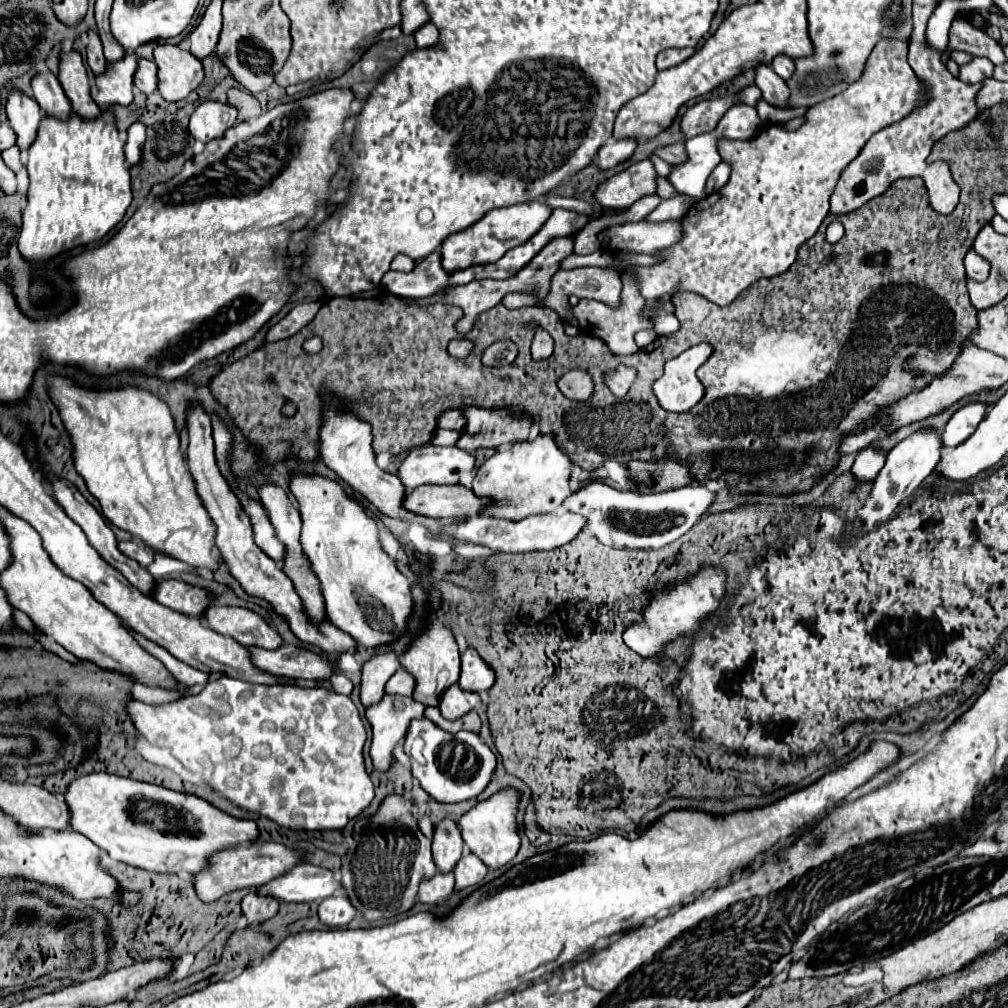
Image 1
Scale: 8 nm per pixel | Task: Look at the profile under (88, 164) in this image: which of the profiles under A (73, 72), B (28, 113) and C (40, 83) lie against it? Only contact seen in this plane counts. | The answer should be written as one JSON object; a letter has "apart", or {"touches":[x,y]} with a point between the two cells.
{"A":{"touches":[86,119]},"B":{"touches":[35,138]},"C":{"touches":[57,118]}}

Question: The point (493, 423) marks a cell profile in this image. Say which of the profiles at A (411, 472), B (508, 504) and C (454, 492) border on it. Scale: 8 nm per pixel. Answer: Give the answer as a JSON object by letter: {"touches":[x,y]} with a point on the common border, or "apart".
{"A":{"touches":[463,450]},"B":{"touches":[512,443]},"C":"apart"}

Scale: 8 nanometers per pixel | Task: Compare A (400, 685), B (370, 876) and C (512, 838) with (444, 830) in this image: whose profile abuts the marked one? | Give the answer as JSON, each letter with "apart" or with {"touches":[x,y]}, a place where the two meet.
{"A":"apart","B":{"touches":[432,854]},"C":{"touches":[460,833]}}

